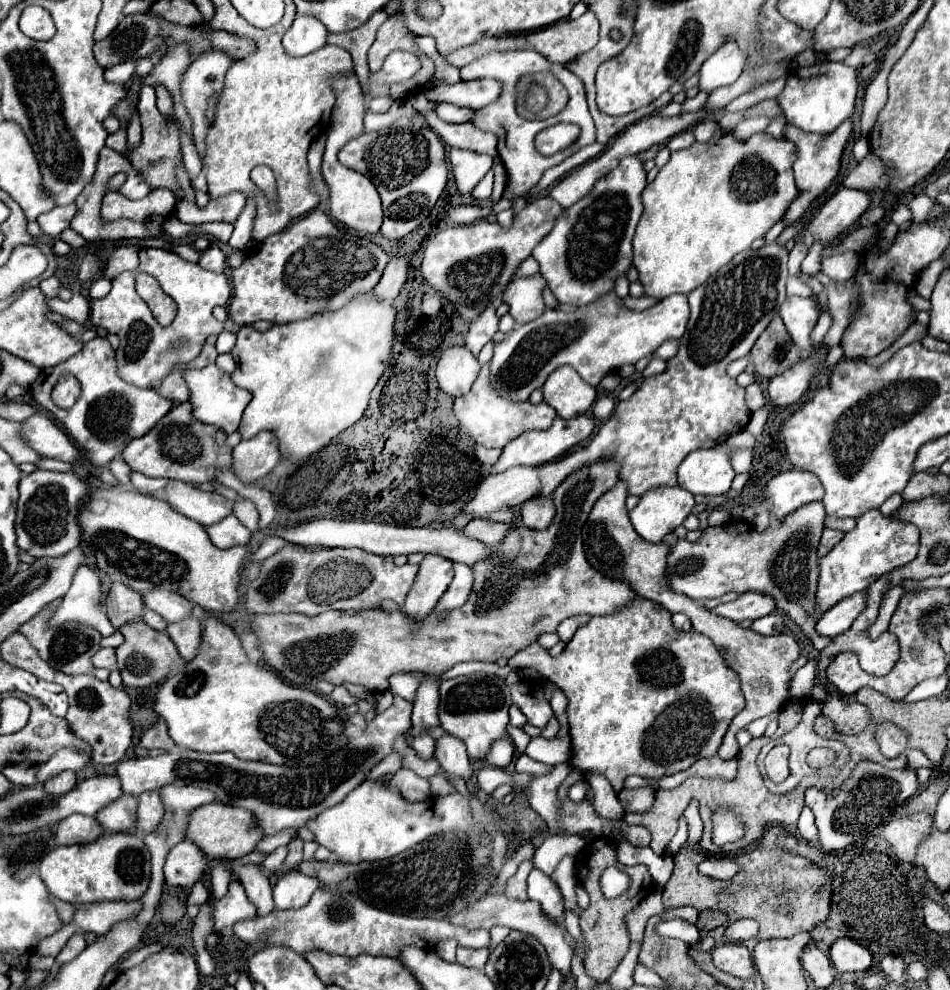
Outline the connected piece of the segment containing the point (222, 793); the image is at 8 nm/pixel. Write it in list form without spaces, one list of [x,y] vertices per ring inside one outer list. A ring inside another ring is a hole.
[[[395,697],[393,705],[387,711],[377,713],[375,719],[369,723],[371,731],[363,731],[361,737],[349,739],[347,749],[343,749],[343,753],[347,751],[347,755],[343,757],[345,769],[337,773],[333,773],[335,761],[323,763],[321,765],[323,773],[319,775],[313,775],[313,773],[301,775],[299,769],[289,769],[289,767],[259,763],[259,761],[243,761],[235,757],[233,753],[199,753],[191,749],[161,753],[157,757],[125,759],[117,763],[117,773],[121,777],[123,791],[129,795],[141,795],[143,791],[159,789],[169,783],[211,789],[215,791],[217,801],[225,805],[243,807],[255,813],[265,835],[273,835],[287,827],[299,829],[305,825],[305,821],[317,817],[325,809],[343,801],[351,789],[363,783],[371,767],[377,765],[383,757],[387,757],[393,751],[395,737],[409,731],[409,727],[411,727],[411,701]]]

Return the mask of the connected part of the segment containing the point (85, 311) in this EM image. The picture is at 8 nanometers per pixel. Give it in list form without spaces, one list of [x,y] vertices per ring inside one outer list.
[[[73,293],[73,299],[71,301],[63,301],[63,299],[47,299],[49,307],[55,311],[55,313],[61,313],[73,321],[77,321],[79,325],[87,325],[89,318],[89,301],[81,295],[81,293]]]

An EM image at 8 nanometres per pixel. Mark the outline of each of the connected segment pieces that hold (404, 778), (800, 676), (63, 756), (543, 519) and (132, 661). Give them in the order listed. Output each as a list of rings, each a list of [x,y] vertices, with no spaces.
[[[399,769],[391,777],[389,787],[395,787],[395,791],[403,793],[405,799],[409,799],[409,801],[423,801],[423,799],[429,799],[431,797],[429,781],[427,779],[421,779],[411,769]]]
[[[809,661],[807,665],[803,665],[791,683],[791,699],[807,699],[811,697],[811,689],[813,689],[813,679],[815,679],[815,667],[817,661]]]
[[[61,749],[57,751],[47,763],[39,765],[37,769],[37,783],[45,783],[47,779],[59,775],[59,771],[81,771],[89,763],[89,755],[73,751],[73,749]]]
[[[537,495],[529,501],[525,501],[521,507],[521,517],[529,529],[537,529],[537,531],[547,529],[551,525],[551,519],[555,517],[553,499]]]
[[[143,621],[127,623],[119,631],[123,633],[125,641],[123,641],[123,645],[117,647],[117,669],[123,677],[125,687],[145,689],[145,687],[157,685],[157,683],[165,681],[167,675],[173,673],[173,669],[177,669],[185,663],[179,657],[177,649],[175,649],[175,643],[171,641],[171,637],[165,631],[155,631]]]

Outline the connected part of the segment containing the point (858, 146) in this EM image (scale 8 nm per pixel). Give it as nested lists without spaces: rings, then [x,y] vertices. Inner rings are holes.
[[[860,137],[854,143],[852,148],[852,155],[860,162],[864,157],[870,153],[869,139],[867,137]]]

